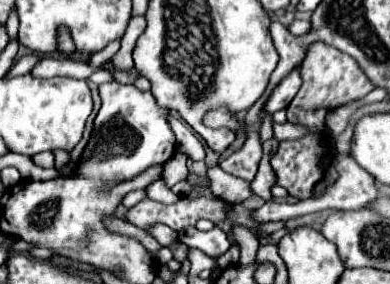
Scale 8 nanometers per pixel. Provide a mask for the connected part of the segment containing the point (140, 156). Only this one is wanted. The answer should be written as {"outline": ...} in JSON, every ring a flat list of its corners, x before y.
{"outline":[[104,83,100,85,102,107,94,119,94,131,84,147,80,165,70,173,60,177,84,177,96,181,112,181,112,185,130,181,142,175,152,165,164,165,174,155,174,133,166,121,168,111,158,107,150,91,142,93,134,85]]}

